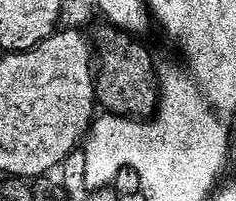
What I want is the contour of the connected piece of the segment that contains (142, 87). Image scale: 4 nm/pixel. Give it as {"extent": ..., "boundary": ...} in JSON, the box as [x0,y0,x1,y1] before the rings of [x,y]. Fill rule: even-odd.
{"extent":[94,27,161,119],"boundary":[[[103,27],[99,38],[94,38],[97,61],[101,66],[96,82],[96,96],[100,106],[103,105],[113,117],[132,119],[154,118],[161,100],[161,76],[155,70],[155,57],[142,45],[138,36],[126,33],[123,29]]]}

